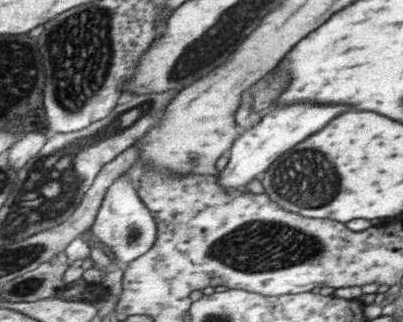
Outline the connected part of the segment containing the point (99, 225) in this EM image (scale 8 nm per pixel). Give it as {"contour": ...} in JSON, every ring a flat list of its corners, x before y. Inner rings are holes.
{"contour":[[126,172,108,188,93,225,92,235,112,249,114,256,122,262,132,262,142,256,159,238,159,221,138,197,135,177]]}

